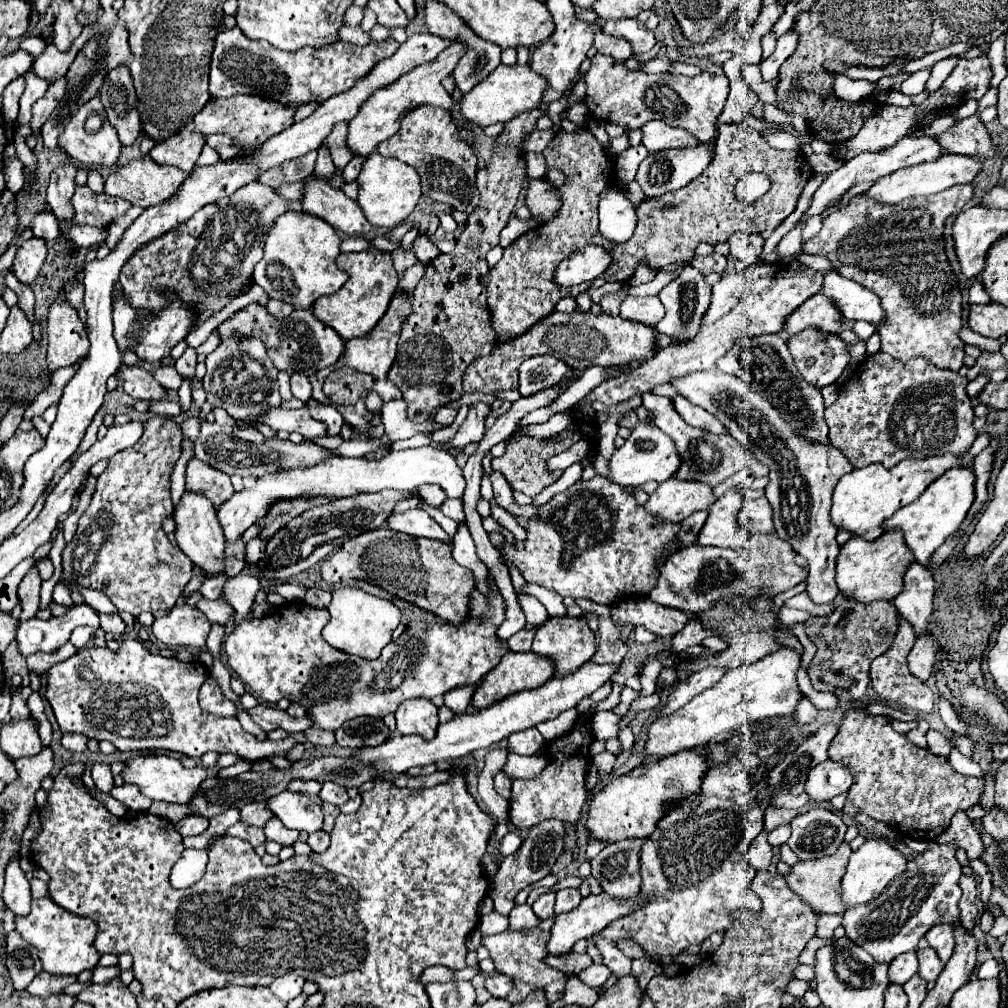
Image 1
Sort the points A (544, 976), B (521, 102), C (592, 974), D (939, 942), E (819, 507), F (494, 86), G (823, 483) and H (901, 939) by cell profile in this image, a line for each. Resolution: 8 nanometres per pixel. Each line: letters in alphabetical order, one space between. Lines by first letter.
A
B F
C
D
E G
H

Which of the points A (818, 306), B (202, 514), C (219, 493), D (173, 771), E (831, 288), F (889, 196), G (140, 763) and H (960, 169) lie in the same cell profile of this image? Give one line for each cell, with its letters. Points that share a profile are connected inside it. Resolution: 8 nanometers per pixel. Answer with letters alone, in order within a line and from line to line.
A
B
C
D G
E
F H

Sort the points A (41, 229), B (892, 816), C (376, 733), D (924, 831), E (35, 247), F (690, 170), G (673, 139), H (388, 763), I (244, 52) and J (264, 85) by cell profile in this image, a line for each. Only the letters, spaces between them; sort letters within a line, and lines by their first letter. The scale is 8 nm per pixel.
A
B D
C
E
F
G
H
I J

